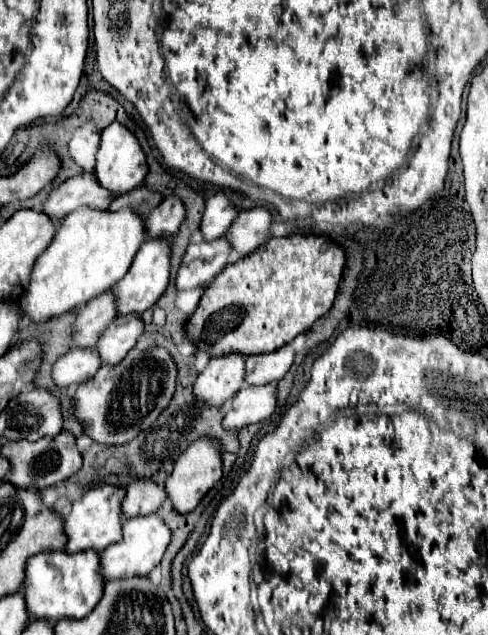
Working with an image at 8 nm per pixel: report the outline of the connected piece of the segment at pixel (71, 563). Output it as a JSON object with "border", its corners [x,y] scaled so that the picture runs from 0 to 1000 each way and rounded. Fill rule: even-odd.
{"border":[[[88,868],[59,880],[51,896],[51,946],[59,956],[59,972],[76,975],[166,975],[182,969],[195,953],[207,946],[215,928],[215,912],[207,902],[203,868],[162,868],[137,871],[121,868]]]}

